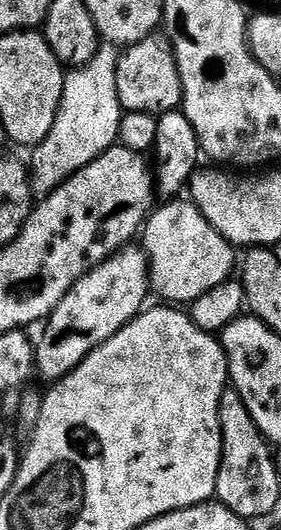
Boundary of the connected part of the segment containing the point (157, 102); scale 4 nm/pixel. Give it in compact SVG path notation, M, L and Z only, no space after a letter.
M150 38L128 45L117 57L117 89L125 112L162 114L180 109L183 104L181 79L173 49L164 39Z

